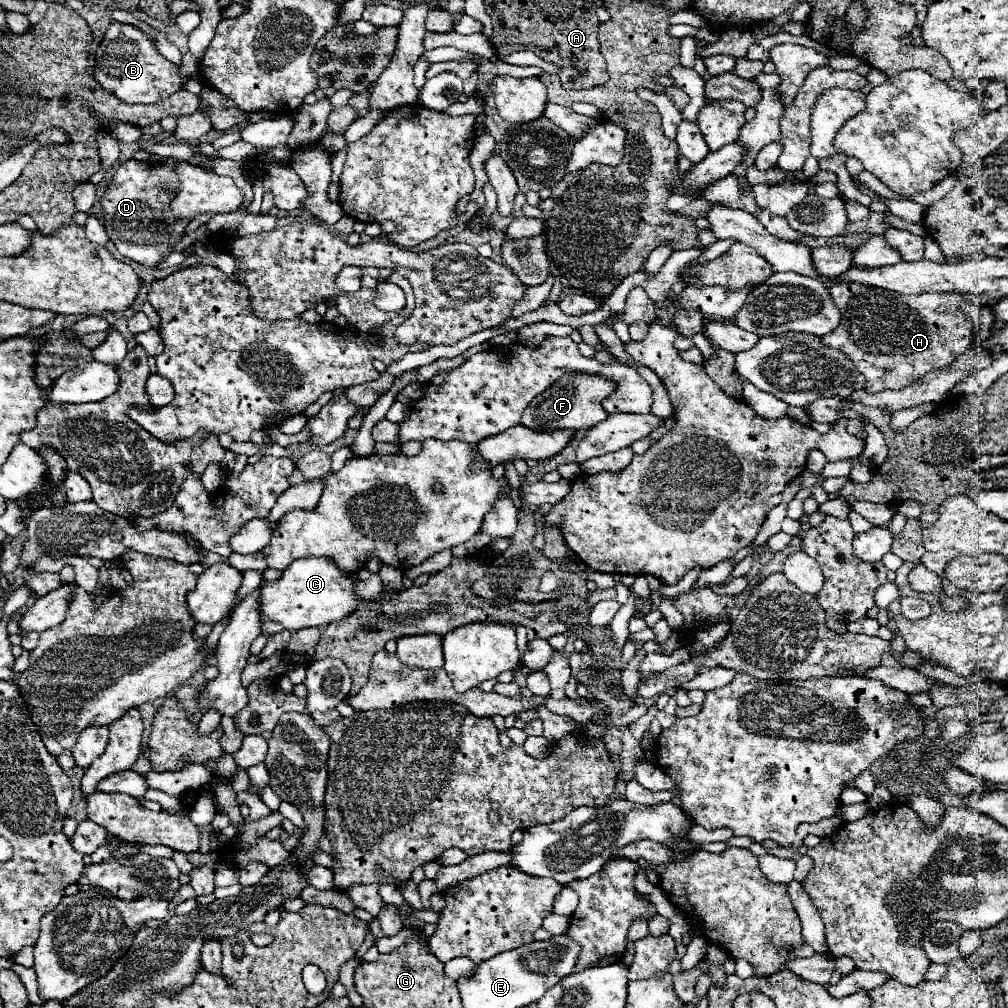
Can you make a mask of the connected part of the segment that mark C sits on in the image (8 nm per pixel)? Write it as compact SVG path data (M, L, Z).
M301 558L283 570L279 580L263 582L259 586L261 600L261 634L273 636L283 630L301 630L309 626L327 626L343 616L349 616L357 606L357 596L351 584L357 576L341 572L329 558Z

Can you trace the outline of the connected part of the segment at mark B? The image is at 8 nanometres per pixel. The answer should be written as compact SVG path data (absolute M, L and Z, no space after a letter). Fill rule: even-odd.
M111 22L93 60L93 78L127 104L155 104L181 90L179 68L161 56L155 42L133 24Z

